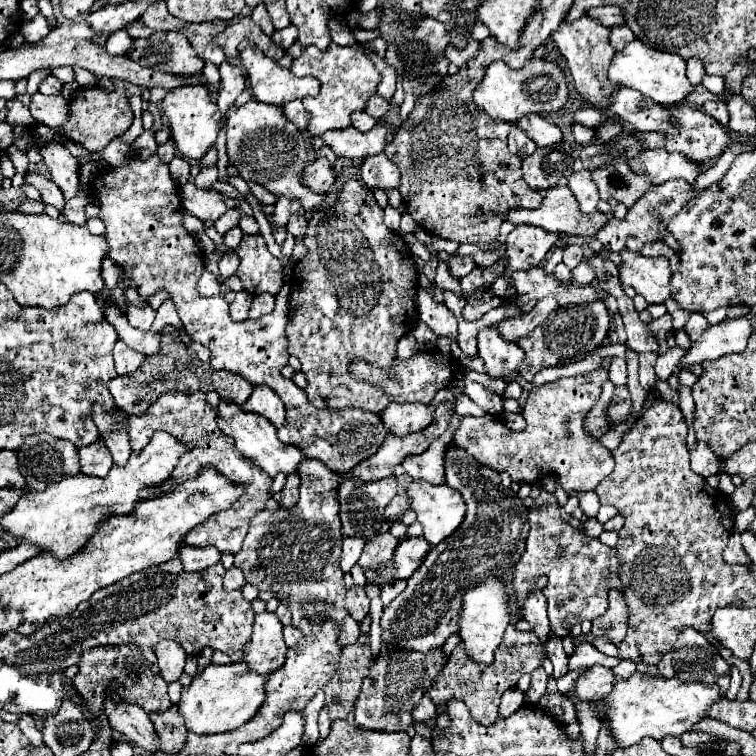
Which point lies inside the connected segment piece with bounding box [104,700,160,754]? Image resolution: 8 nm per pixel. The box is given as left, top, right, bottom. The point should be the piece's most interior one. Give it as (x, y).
(131, 721)

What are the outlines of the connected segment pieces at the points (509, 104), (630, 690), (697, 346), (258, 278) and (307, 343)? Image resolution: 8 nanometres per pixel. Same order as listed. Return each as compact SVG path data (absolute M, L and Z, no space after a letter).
M532 58L522 68L510 68L500 60L488 66L482 84L474 92L474 102L492 118L514 122L522 114L550 114L560 110L568 102L568 82L556 64L542 58Z
M632 674L632 678L622 680L618 678L612 692L600 700L594 702L594 712L602 722L606 722L618 738L620 748L632 746L640 742L644 736L664 740L666 736L682 736L684 732L690 732L692 726L708 716L708 710L712 704L716 704L722 698L720 688L706 686L702 682L680 682L678 678L652 678L642 674Z
M750 316L728 318L710 326L702 340L690 346L690 352L682 358L684 364L702 364L704 360L716 360L726 354L742 352L746 348L748 336L752 332Z
M244 234L242 242L234 250L240 258L236 276L250 294L272 294L276 296L282 288L282 266L276 256L270 254L262 236Z
M348 180L338 190L336 202L326 210L314 210L302 238L308 254L294 264L290 280L290 310L288 310L288 352L302 362L308 388L306 394L314 406L320 408L362 408L380 412L392 400L382 388L364 384L352 378L348 366L354 360L366 360L368 364L386 370L390 374L398 340L418 324L416 290L418 270L414 256L402 236L392 232L384 224L384 210L376 204L374 194L358 180Z

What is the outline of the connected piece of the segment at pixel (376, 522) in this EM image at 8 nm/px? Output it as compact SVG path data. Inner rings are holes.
M396 476L382 478L380 482L374 484L364 484L358 480L344 480L340 490L338 490L338 500L340 500L340 520L342 520L342 534L344 536L358 536L358 538L372 538L382 522L384 522L384 508L388 502L398 494L398 482Z

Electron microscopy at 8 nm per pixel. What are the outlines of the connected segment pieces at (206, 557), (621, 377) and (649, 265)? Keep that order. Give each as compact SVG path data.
M184 546L182 548L182 556L180 556L182 564L186 570L190 572L202 572L206 568L210 568L212 564L220 562L220 552L212 546L208 548L194 548L194 546Z
M614 356L608 368L608 378L614 384L626 384L626 360Z
M622 250L624 266L620 268L620 280L632 286L636 294L642 294L648 304L662 304L670 298L670 264L666 258L646 258L640 252Z

